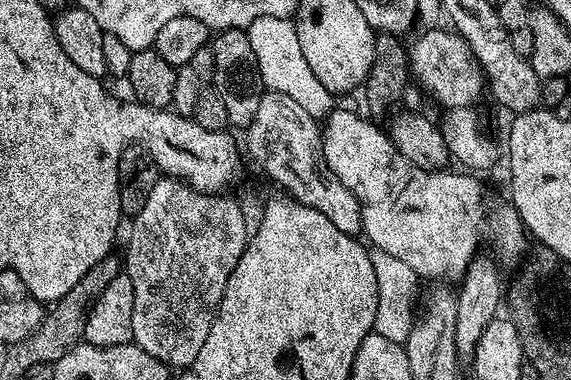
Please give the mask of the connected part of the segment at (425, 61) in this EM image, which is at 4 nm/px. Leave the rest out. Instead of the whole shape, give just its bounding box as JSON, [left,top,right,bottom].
[407,28,486,110]

